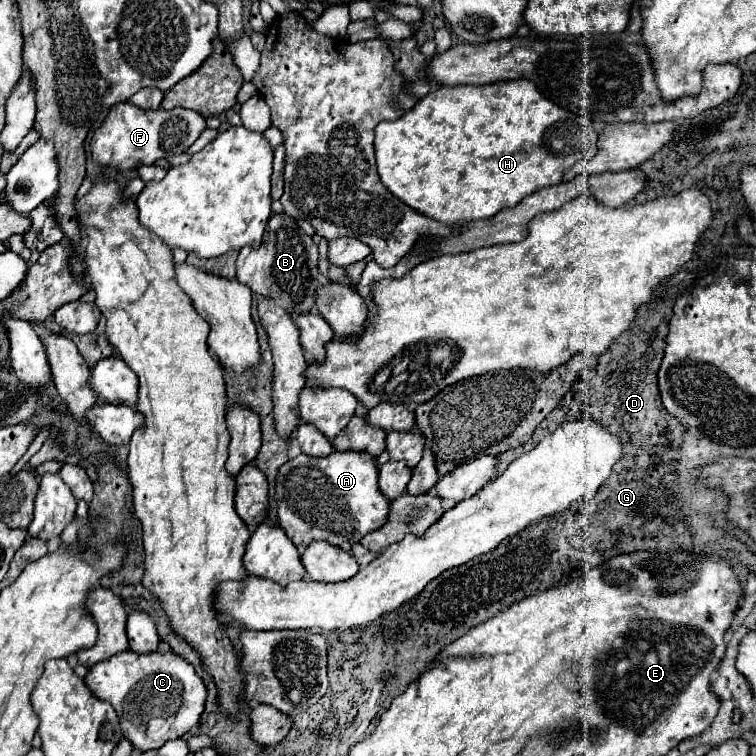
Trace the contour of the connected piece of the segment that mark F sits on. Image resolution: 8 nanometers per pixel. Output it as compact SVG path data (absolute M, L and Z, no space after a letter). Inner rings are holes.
M145 87L145 91L137 91L137 95L133 95L129 101L131 103L125 101L113 107L91 139L93 161L103 167L127 171L137 169L139 165L153 165L157 159L171 159L185 153L205 129L205 117L197 111L181 107L175 107L171 111L159 109L163 101L163 91L157 91L155 87ZM139 107L155 111L141 111Z

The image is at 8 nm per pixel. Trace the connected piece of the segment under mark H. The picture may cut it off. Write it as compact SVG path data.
M515 79L483 87L437 87L399 119L381 121L375 127L373 145L381 183L411 209L443 225L451 225L455 221L489 219L503 207L513 207L533 191L557 185L577 159L587 153L593 155L595 139L597 133L589 119L573 117L569 111L545 99L533 81Z

